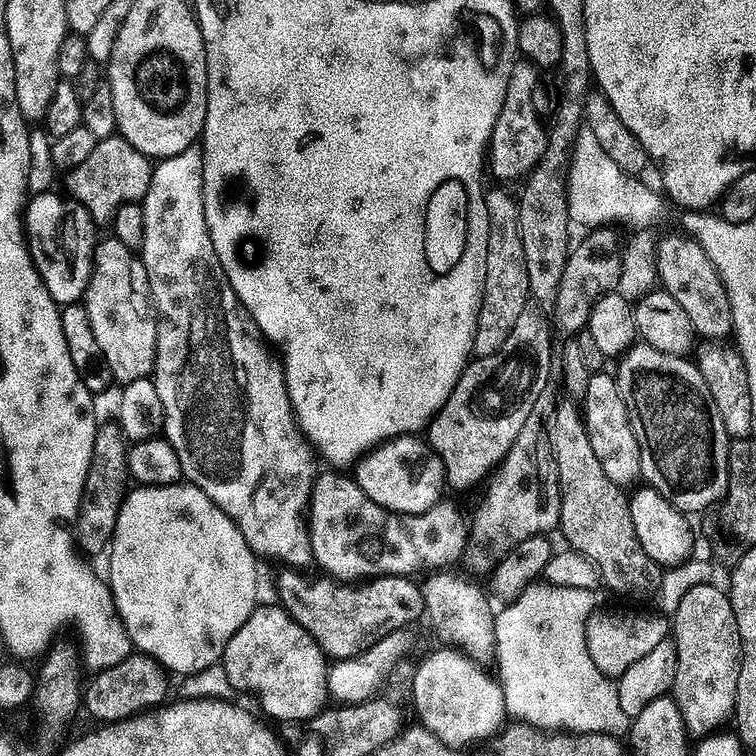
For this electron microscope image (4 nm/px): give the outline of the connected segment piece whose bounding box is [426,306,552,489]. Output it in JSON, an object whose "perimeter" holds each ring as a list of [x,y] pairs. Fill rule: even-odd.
{"perimeter":[[[535,307],[524,308],[514,330],[510,330],[510,338],[502,342],[502,350],[469,362],[450,398],[427,421],[426,439],[442,458],[449,489],[470,488],[496,467],[497,471],[505,463],[514,438],[518,438],[526,414],[541,399],[540,384],[546,383],[552,372],[552,336],[539,314]]]}

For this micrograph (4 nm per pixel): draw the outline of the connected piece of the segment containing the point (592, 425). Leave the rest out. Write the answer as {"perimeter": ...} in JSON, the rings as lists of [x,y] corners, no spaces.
{"perimeter":[[[611,371],[591,373],[589,385],[586,386],[586,392],[582,397],[582,415],[590,438],[590,446],[594,446],[594,455],[598,457],[598,462],[602,462],[606,478],[621,486],[629,486],[628,484],[632,483],[635,485],[641,479],[638,438],[634,438],[626,402],[622,402],[622,394]]]}

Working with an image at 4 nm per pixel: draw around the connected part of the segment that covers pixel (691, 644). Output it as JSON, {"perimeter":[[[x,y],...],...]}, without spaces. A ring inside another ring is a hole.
{"perimeter":[[[715,583],[694,586],[682,597],[675,613],[670,616],[670,636],[676,642],[678,666],[674,674],[672,691],[678,710],[688,725],[691,735],[703,738],[733,719],[736,711],[736,695],[738,694],[738,674],[740,673],[740,635],[738,622],[734,618],[734,606],[730,602],[727,591],[723,587],[715,588]]]}

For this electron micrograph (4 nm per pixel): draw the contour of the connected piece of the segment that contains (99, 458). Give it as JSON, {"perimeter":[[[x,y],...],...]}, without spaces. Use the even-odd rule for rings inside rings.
{"perimeter":[[[101,423],[94,438],[94,454],[90,458],[90,470],[86,470],[86,482],[78,506],[74,525],[74,544],[81,553],[103,553],[109,547],[120,504],[126,495],[126,437],[119,423]]]}

